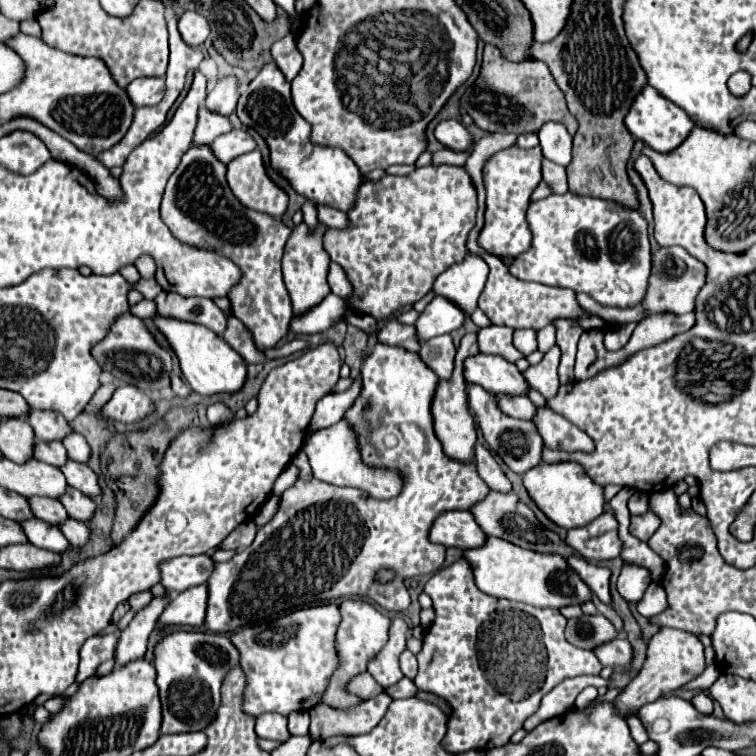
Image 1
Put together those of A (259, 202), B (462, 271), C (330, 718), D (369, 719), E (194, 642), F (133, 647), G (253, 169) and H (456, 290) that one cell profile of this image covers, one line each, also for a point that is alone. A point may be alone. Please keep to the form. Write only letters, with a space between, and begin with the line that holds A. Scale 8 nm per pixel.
A G
B H
C D
E
F

